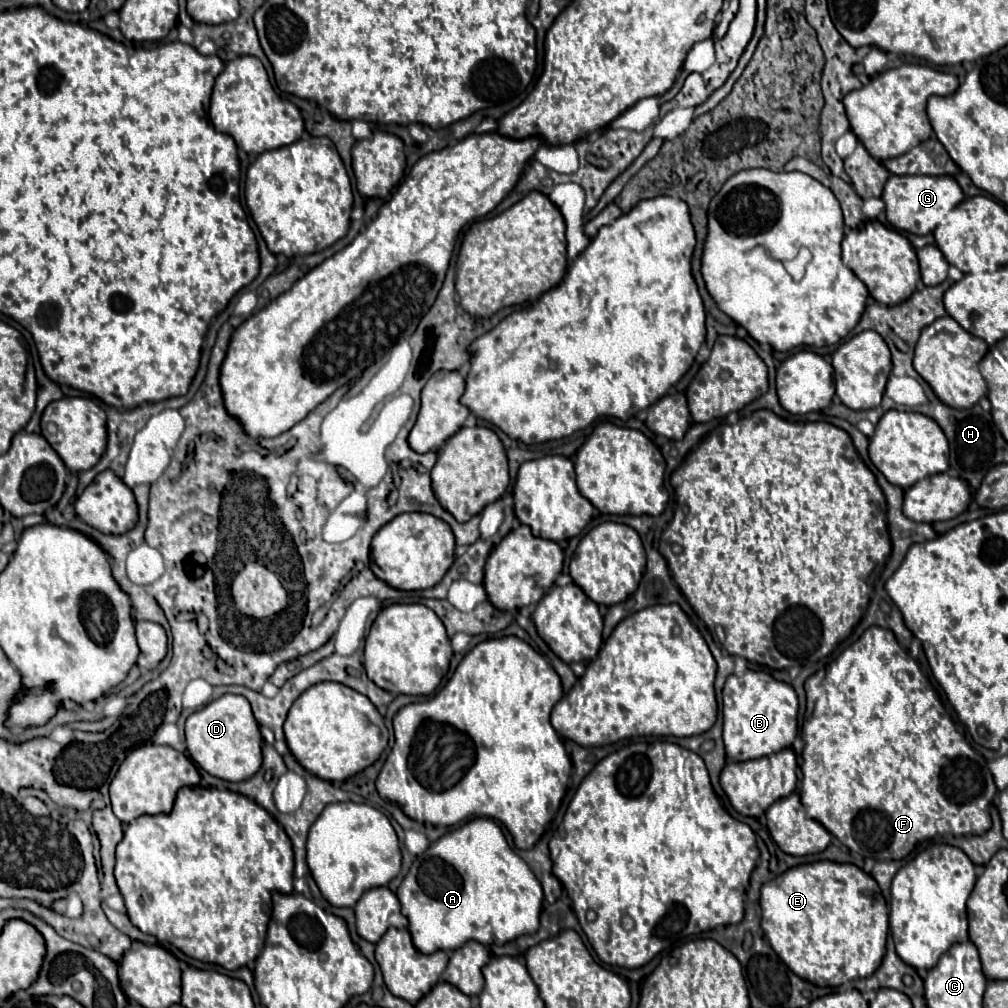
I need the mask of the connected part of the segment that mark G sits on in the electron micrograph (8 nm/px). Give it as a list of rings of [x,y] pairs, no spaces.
[[[890,175],[882,201],[886,203],[886,219],[892,227],[916,235],[932,233],[938,223],[964,199],[964,193],[952,175]]]

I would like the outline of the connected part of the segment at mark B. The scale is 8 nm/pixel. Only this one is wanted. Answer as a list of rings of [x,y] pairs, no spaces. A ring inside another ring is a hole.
[[[748,669],[744,675],[730,675],[722,689],[724,703],[724,745],[728,761],[758,759],[786,749],[798,731],[798,697],[792,685],[774,679],[764,671]]]

